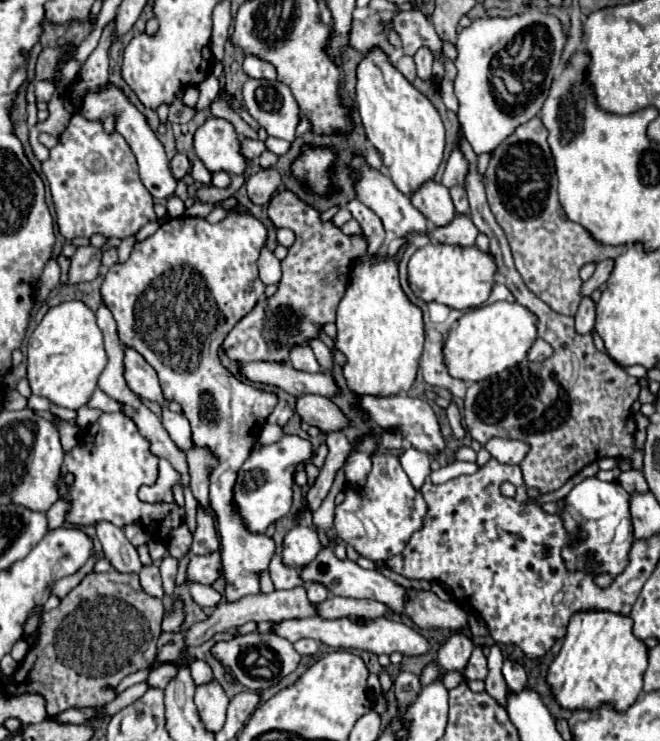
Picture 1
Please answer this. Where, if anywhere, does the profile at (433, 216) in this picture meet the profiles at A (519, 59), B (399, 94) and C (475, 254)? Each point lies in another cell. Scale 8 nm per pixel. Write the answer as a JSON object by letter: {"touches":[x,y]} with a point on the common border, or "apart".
{"A":"apart","B":{"touches":[421,184]},"C":"apart"}

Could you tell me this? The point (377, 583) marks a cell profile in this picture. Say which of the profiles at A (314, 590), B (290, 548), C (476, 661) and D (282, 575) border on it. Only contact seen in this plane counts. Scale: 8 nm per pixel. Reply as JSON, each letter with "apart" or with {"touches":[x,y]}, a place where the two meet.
{"A":{"touches":[321,584]},"B":{"touches":[312,560]},"C":"apart","D":{"touches":[299,576]}}

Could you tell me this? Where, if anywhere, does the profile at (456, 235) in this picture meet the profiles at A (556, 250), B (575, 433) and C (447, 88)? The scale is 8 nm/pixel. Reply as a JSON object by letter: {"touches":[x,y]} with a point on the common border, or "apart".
{"A":"apart","B":{"touches":[473,223]},"C":"apart"}

